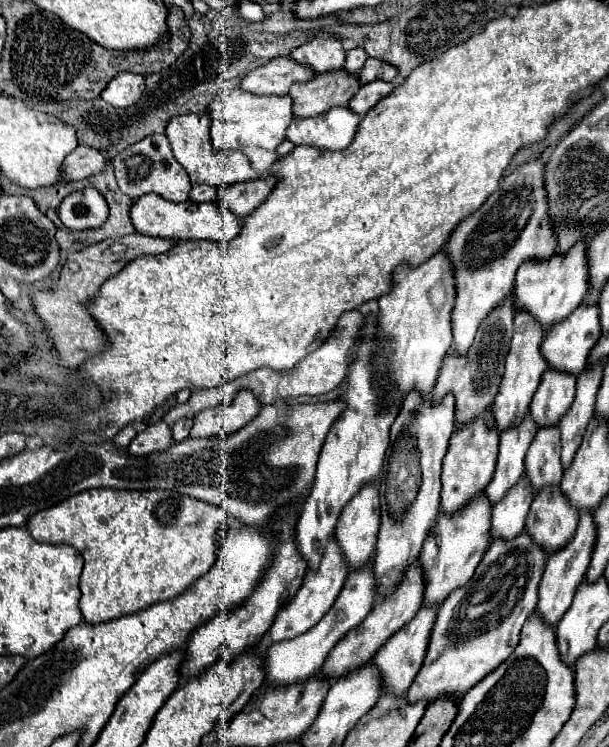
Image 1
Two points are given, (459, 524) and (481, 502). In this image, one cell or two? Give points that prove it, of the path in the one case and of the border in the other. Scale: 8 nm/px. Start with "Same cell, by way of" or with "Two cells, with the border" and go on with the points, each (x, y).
Same cell, by way of (475, 516)

